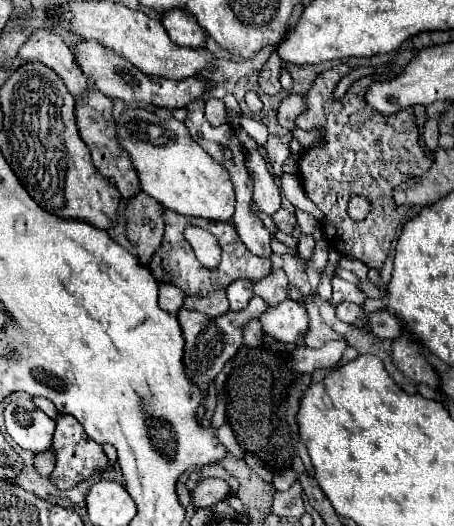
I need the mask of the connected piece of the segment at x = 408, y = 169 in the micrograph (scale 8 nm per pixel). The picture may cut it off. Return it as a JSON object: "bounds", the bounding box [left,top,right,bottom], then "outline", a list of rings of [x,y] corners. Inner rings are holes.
{"bounds":[296,66,430,270],"outline":[[[336,66],[332,70],[322,72],[314,86],[310,88],[310,92],[306,94],[306,110],[298,116],[296,126],[303,130],[320,130],[324,132],[324,144],[320,144],[318,148],[312,146],[308,148],[300,160],[298,160],[298,172],[300,172],[300,180],[302,180],[302,188],[306,192],[306,196],[322,210],[324,220],[320,222],[322,234],[326,238],[328,244],[332,244],[332,248],[336,252],[340,252],[342,256],[348,258],[356,258],[360,262],[364,262],[368,268],[380,270],[390,254],[390,246],[392,240],[396,238],[396,228],[398,224],[402,224],[402,220],[408,214],[406,206],[396,206],[392,200],[392,190],[406,182],[412,176],[422,176],[428,168],[430,168],[430,160],[426,158],[426,154],[422,152],[420,144],[418,144],[418,128],[414,124],[414,116],[412,116],[412,108],[402,110],[398,114],[392,116],[382,116],[378,114],[374,108],[370,108],[364,102],[364,92],[368,88],[368,84],[372,84],[370,76],[358,78],[346,92],[346,96],[342,100],[332,100],[332,90],[336,88],[336,84],[340,82],[340,78],[344,74],[348,74],[350,68],[348,66]],[[358,194],[362,198],[366,198],[370,202],[370,214],[366,216],[366,220],[362,222],[352,222],[348,216],[348,202],[350,196]]]}

